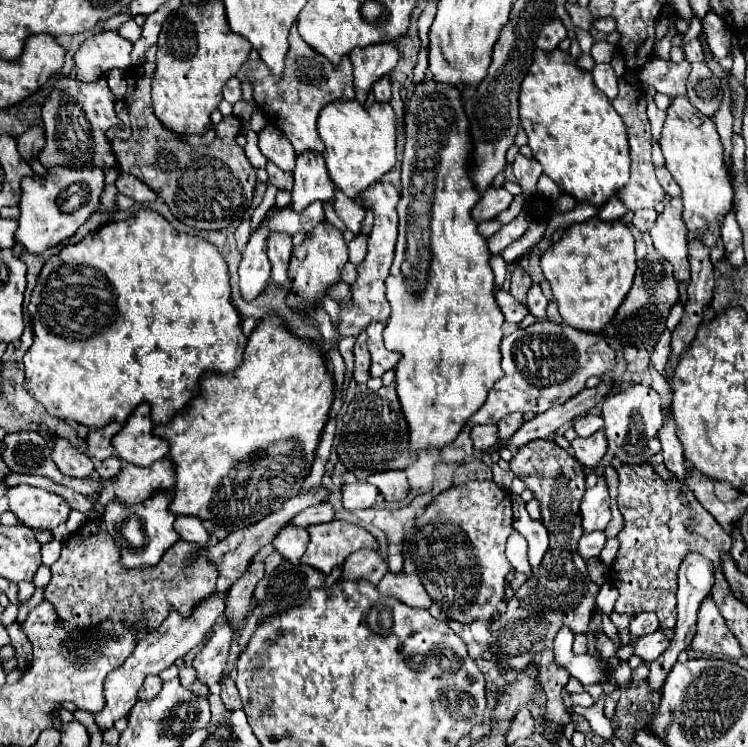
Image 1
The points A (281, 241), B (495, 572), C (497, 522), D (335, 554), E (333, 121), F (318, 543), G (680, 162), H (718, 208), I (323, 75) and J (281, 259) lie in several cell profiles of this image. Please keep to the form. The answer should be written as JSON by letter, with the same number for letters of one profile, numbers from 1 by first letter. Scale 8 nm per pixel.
{"A":1,"B":2,"C":2,"D":3,"E":4,"F":3,"G":5,"H":5,"I":6,"J":1}

